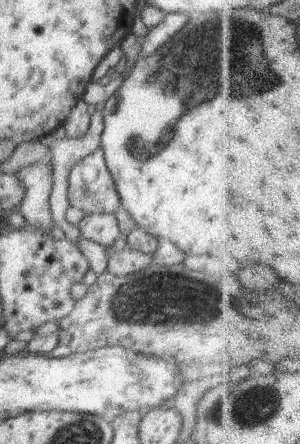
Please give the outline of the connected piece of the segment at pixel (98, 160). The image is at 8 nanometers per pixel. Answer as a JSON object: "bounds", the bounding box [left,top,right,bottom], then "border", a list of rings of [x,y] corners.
{"bounds":[68,147,121,214],"border":[[[98,147],[74,165],[69,175],[68,199],[86,214],[115,214],[121,201],[110,170]]]}

